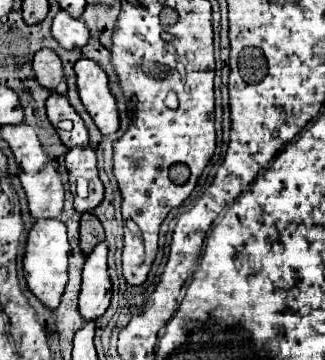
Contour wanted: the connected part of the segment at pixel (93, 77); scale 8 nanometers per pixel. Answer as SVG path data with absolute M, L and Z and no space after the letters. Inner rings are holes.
M81 58L75 64L75 74L77 74L77 88L81 102L95 120L97 128L107 134L117 132L119 110L117 110L117 100L109 90L109 78L105 70L97 62Z

